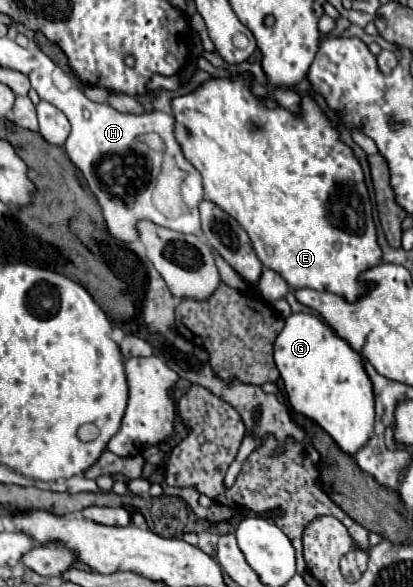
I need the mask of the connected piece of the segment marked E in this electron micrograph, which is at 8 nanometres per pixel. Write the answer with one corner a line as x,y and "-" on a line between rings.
246,71
246,73
238,73
234,77
210,77
208,81
200,83
194,91
174,97
172,99
172,113
174,113
174,137
184,153
184,157
196,167
196,171
202,175
202,185
204,185
204,197
210,199
212,203
216,203
220,209
224,209
230,217
234,217
244,231
248,233
252,247
258,255
258,259
262,261
264,267
278,271
292,289
300,289
300,287
310,287
316,291
330,291
336,295
346,297
348,301
354,301
356,297
360,297
368,285
358,281
358,275
370,267
374,267
376,263
380,263
382,259
382,251
376,243
376,227
374,227
374,219
372,219
372,205
370,205
370,197
368,197
368,189
366,189
366,181
364,181
364,171
360,161
354,157
354,151
340,141
340,133
338,129
332,125
332,121
328,119
328,115
324,113
324,109
316,103
316,99
312,95
302,97
300,99
300,113
292,113
284,107
266,107
262,97
256,97
252,93
252,81
254,77

